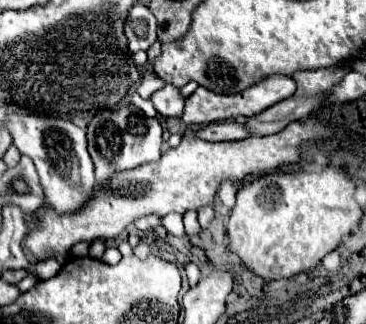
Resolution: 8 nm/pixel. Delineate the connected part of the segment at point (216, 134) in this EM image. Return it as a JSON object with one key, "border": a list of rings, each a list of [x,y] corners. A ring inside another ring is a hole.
{"border":[[[225,121],[225,123],[211,123],[199,131],[193,131],[195,137],[203,141],[239,141],[249,137],[249,131],[243,123],[237,121]]]}

